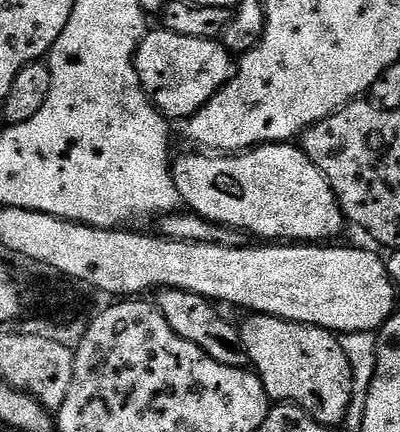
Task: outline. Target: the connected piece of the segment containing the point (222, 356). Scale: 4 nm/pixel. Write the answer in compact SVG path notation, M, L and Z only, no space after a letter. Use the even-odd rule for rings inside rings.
M178 288L160 289L156 296L155 306L163 314L163 318L167 318L167 326L171 326L171 330L175 330L179 338L199 346L199 350L203 350L207 358L215 358L215 362L223 362L223 366L243 368L249 364L249 356L241 345L238 325L221 316L222 309L214 301Z

